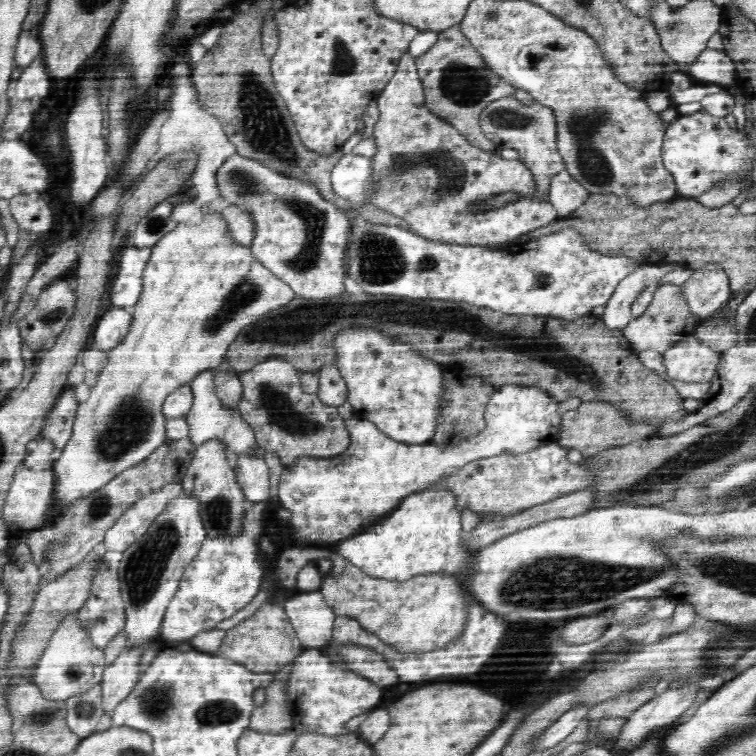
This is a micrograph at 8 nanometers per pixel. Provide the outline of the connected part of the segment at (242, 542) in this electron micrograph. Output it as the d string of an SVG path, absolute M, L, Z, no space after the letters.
M267 501L258 502L253 509L244 514L242 530L236 538L206 538L203 540L198 554L183 572L180 586L165 611L158 637L160 643L172 646L176 640L190 640L198 633L214 629L218 622L234 616L237 611L252 602L252 598L260 590L264 574L264 566L261 566L258 557L261 552L259 539L266 534L266 528L262 526L262 516L268 511L266 503Z

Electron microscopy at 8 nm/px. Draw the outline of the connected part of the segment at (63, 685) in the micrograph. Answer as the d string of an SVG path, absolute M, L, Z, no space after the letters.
M77 612L68 613L63 618L62 624L48 640L47 648L36 666L36 678L31 678L46 700L65 701L101 684L106 654L103 654L102 647L94 646L88 632L81 628L77 622Z

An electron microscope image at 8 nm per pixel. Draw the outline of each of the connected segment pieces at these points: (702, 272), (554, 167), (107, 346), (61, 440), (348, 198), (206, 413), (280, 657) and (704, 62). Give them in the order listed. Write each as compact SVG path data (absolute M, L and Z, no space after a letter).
M708 262L692 269L696 269L696 272L684 284L684 296L681 298L688 306L689 312L705 319L727 304L732 294L731 280L719 263Z
M508 95L489 103L478 121L486 139L496 144L497 148L517 150L519 159L533 176L535 189L531 196L537 200L548 201L548 185L551 184L552 177L566 170L566 163L558 149L557 124L553 110L536 100L526 104L516 100L514 95Z
M132 306L130 308L108 308L104 314L100 315L93 328L90 344L106 352L119 346L128 335L133 322L134 310L135 307Z
M68 386L56 400L55 406L48 413L46 424L39 434L40 438L49 438L55 448L63 449L70 440L73 424L77 415L78 402L75 388Z
M352 153L343 154L331 172L334 194L352 206L369 204L367 196L371 191L370 175L371 159Z
M223 364L216 369L204 370L191 380L190 387L194 402L192 408L185 414L185 419L188 421L189 437L192 445L200 446L209 440L221 440L225 444L226 457L230 466L236 466L238 454L251 454L252 457L264 457L264 450L255 439L252 427L242 419L240 411L230 409L223 404L223 400L218 397L214 376L218 374L220 369L224 370Z
M279 595L277 604L266 603L260 606L252 616L227 630L222 644L216 649L216 654L238 662L256 673L278 673L286 664L292 663L304 651L304 647L297 639L296 631L284 609L286 599L287 595Z
M708 47L690 64L689 75L694 83L720 84L726 89L735 85L737 78L734 61L725 52Z

